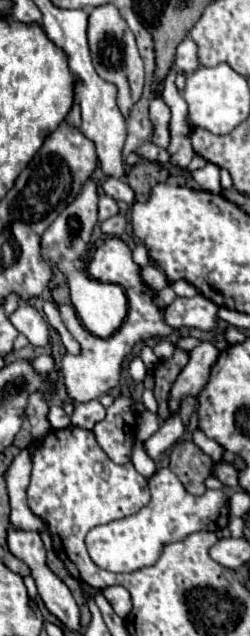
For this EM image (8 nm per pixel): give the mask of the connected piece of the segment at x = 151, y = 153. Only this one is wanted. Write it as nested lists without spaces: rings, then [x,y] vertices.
[[[145,143],[139,151],[137,151],[141,157],[149,159],[149,161],[159,161],[159,163],[169,163],[169,153],[165,149],[159,149],[157,145],[153,143]]]

